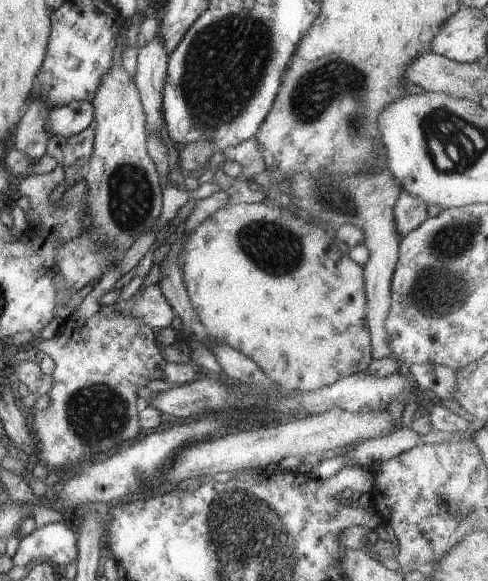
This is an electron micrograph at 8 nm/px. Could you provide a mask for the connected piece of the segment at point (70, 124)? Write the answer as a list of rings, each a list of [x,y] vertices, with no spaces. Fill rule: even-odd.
[[[74,101],[50,109],[47,121],[51,136],[69,137],[87,129],[94,120],[93,106],[88,101]]]

